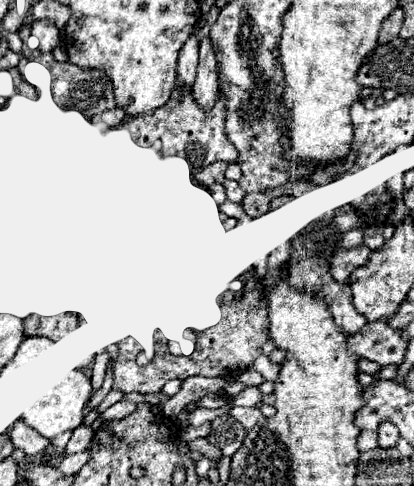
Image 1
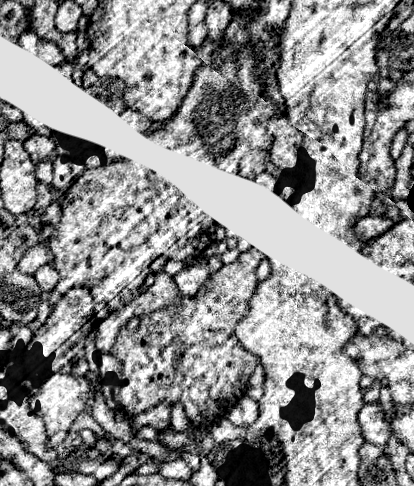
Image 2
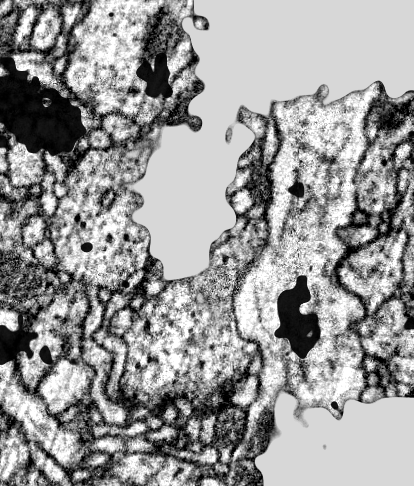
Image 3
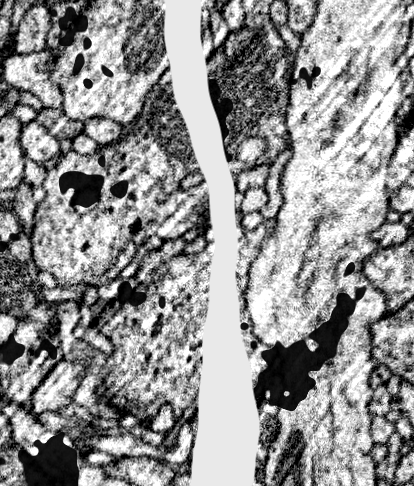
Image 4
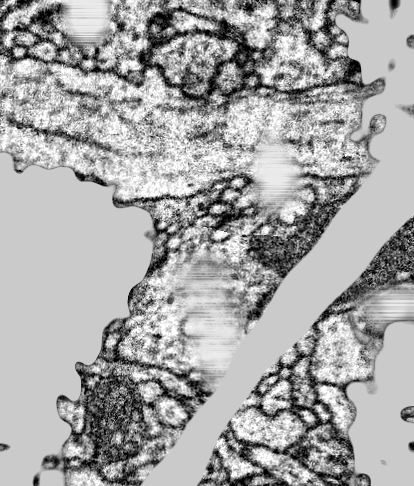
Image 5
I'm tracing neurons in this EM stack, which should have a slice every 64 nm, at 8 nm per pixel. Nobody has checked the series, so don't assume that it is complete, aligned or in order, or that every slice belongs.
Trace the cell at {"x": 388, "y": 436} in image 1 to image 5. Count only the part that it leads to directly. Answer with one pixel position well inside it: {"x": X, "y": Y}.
{"x": 72, "y": 54}

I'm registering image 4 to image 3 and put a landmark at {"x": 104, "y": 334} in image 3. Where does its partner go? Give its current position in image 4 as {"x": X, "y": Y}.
{"x": 89, "y": 334}

